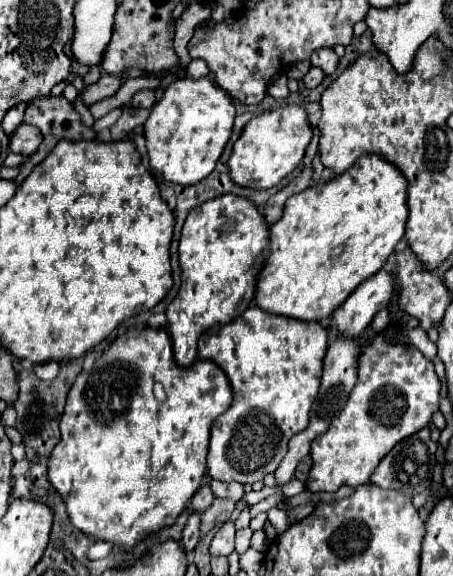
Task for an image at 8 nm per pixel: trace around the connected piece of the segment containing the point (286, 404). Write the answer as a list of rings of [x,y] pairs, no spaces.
[[[249,307],[245,311],[245,315],[237,317],[237,321],[233,323],[227,323],[225,327],[217,327],[217,329],[211,329],[205,337],[205,343],[203,343],[203,335],[201,335],[201,343],[197,347],[197,359],[205,359],[205,361],[213,361],[217,363],[229,383],[231,383],[231,389],[233,389],[233,403],[231,407],[213,421],[213,427],[211,427],[211,441],[209,441],[209,455],[207,455],[207,475],[211,479],[217,479],[217,481],[237,481],[237,483],[243,483],[243,485],[253,485],[255,481],[261,481],[267,473],[275,473],[275,469],[279,467],[281,459],[285,457],[287,453],[287,443],[289,439],[303,431],[309,423],[309,411],[311,411],[311,403],[319,391],[319,383],[321,383],[321,367],[323,367],[323,357],[325,357],[325,351],[327,351],[327,329],[321,325],[321,323],[301,323],[297,319],[289,319],[289,317],[281,317],[281,315],[271,315],[271,313],[265,313],[261,311],[259,307]]]

